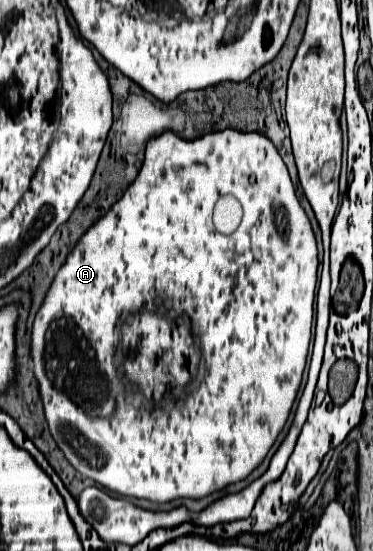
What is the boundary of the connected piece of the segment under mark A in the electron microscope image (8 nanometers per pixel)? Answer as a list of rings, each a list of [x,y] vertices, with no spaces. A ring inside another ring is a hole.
[[[230,129],[228,133],[224,131],[224,135],[218,135],[218,133],[214,133],[212,135],[212,153],[216,153],[216,155],[210,155],[210,159],[200,159],[200,161],[204,161],[204,163],[174,163],[174,159],[164,159],[164,133],[162,135],[158,135],[158,139],[150,139],[150,143],[146,145],[146,153],[144,153],[144,163],[142,163],[142,167],[140,167],[140,173],[138,173],[138,177],[134,179],[134,183],[124,191],[124,195],[108,209],[108,213],[106,215],[102,215],[80,239],[78,239],[78,243],[74,245],[74,249],[68,253],[68,257],[66,257],[66,261],[64,261],[64,265],[58,269],[58,273],[56,273],[56,277],[54,277],[54,281],[52,281],[52,285],[50,285],[50,289],[48,289],[48,293],[46,293],[46,297],[44,297],[44,303],[42,303],[42,307],[40,307],[40,311],[36,313],[36,317],[34,317],[34,323],[32,323],[32,341],[30,341],[30,359],[32,359],[32,371],[34,371],[34,377],[36,377],[36,381],[38,381],[38,391],[40,391],[40,399],[42,399],[42,407],[44,407],[44,417],[46,417],[46,423],[48,423],[48,429],[50,429],[50,435],[54,437],[54,441],[56,441],[56,445],[60,447],[60,451],[64,453],[64,457],[68,459],[68,463],[78,471],[78,473],[82,473],[84,477],[90,477],[90,479],[94,479],[96,483],[100,483],[102,487],[106,487],[108,491],[114,491],[114,493],[118,493],[118,495],[122,495],[122,497],[134,497],[134,499],[148,499],[148,501],[152,501],[152,503],[168,503],[168,501],[174,501],[174,499],[202,499],[202,497],[208,497],[210,493],[214,493],[214,491],[222,491],[224,487],[228,487],[230,483],[236,483],[236,481],[244,481],[262,461],[264,461],[264,457],[268,455],[268,451],[272,449],[272,445],[274,445],[274,441],[276,441],[276,437],[280,435],[280,431],[284,429],[284,425],[286,425],[286,421],[288,421],[288,415],[290,415],[290,409],[292,409],[292,405],[294,405],[294,399],[296,399],[296,393],[298,393],[298,389],[300,389],[300,383],[302,383],[302,373],[304,373],[304,367],[306,367],[306,357],[308,357],[308,345],[310,345],[310,337],[312,337],[312,317],[314,317],[314,295],[316,295],[316,286],[317,286],[317,278],[318,278],[318,247],[316,247],[316,239],[314,239],[314,233],[312,233],[312,227],[310,227],[310,221],[308,221],[308,217],[306,217],[306,213],[304,213],[304,209],[302,209],[302,205],[298,203],[298,199],[296,199],[296,193],[294,193],[294,185],[292,185],[292,181],[290,181],[290,175],[288,175],[288,169],[286,169],[286,165],[284,165],[284,161],[282,161],[282,157],[280,157],[280,153],[278,153],[278,149],[274,147],[274,143],[266,137],[266,135],[262,135],[262,133],[256,133],[256,131],[252,131],[252,133],[242,133],[242,131],[234,131],[234,129]],[[220,193],[230,193],[230,195],[234,195],[234,197],[238,197],[238,201],[242,203],[242,207],[244,207],[244,217],[242,217],[242,223],[240,223],[240,227],[234,231],[234,235],[220,235],[216,229],[214,229],[214,224],[212,221],[214,203],[216,203],[216,199],[220,197]],[[180,315],[184,315],[184,317],[188,317],[190,319],[190,323],[192,323],[192,329],[188,329],[186,327],[186,331],[182,331],[180,329],[180,325],[176,323],[176,317],[180,317]],[[170,323],[176,323],[176,331],[170,331]],[[120,339],[126,339],[126,345],[132,349],[132,353],[134,353],[134,359],[130,360],[128,357],[126,359],[122,359],[122,353],[130,353],[130,351],[126,351],[126,345],[122,343],[122,347],[120,347],[120,351],[118,351],[118,369],[116,369],[116,365],[114,365],[114,351],[116,351],[116,345],[118,345],[118,341]],[[126,387],[132,391],[132,393],[142,393],[142,395],[146,395],[146,407],[148,409],[152,409],[152,411],[138,411],[134,405],[128,405],[126,403]]]

